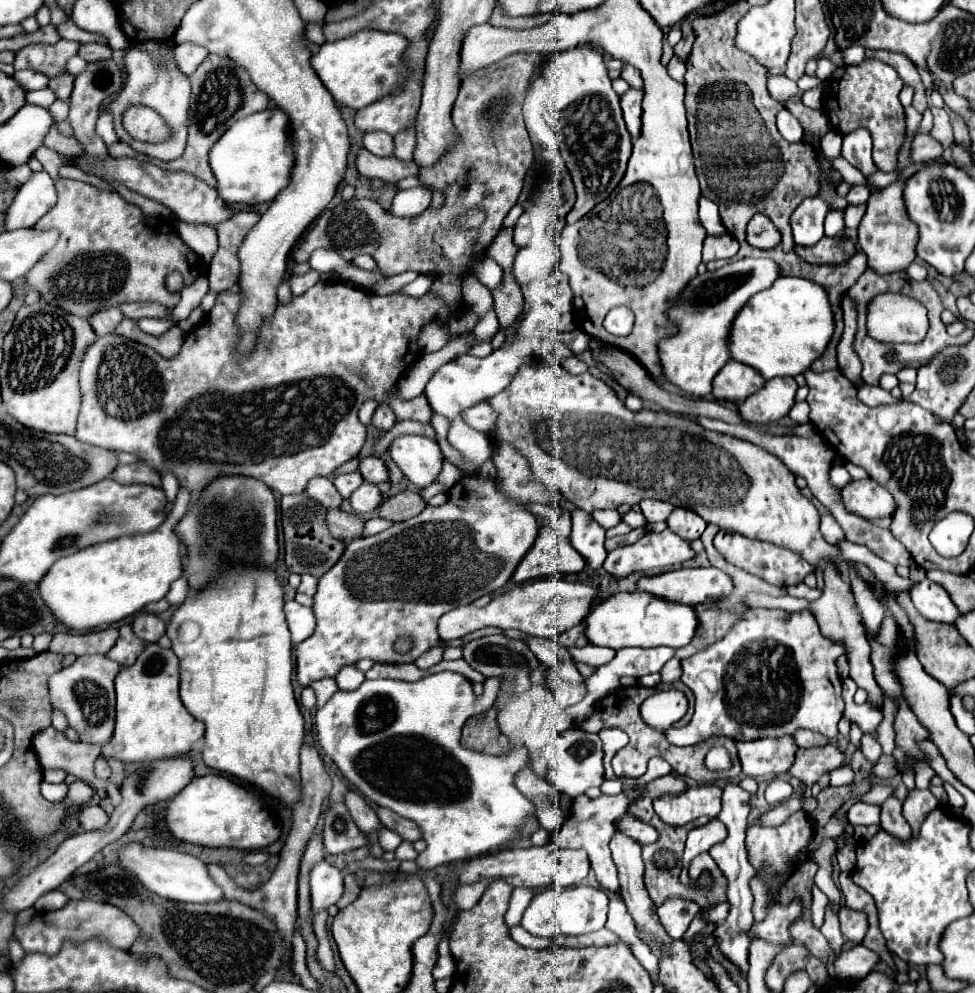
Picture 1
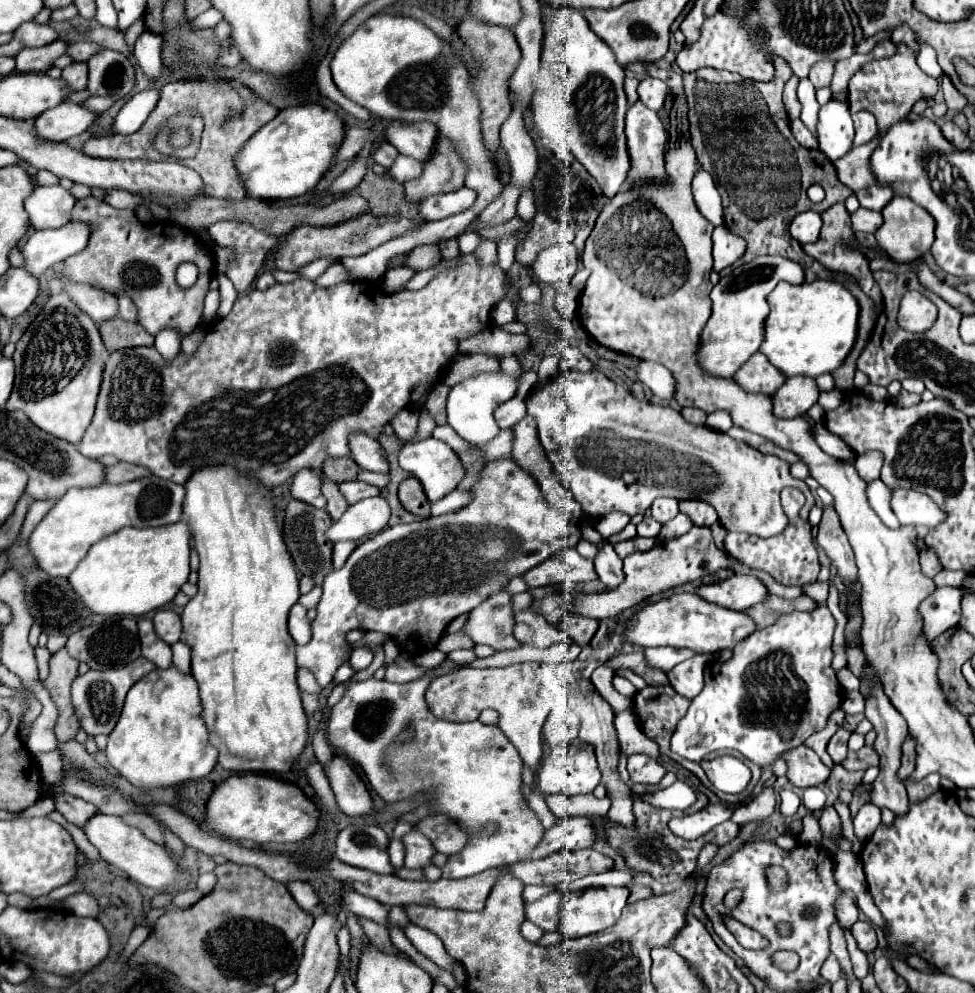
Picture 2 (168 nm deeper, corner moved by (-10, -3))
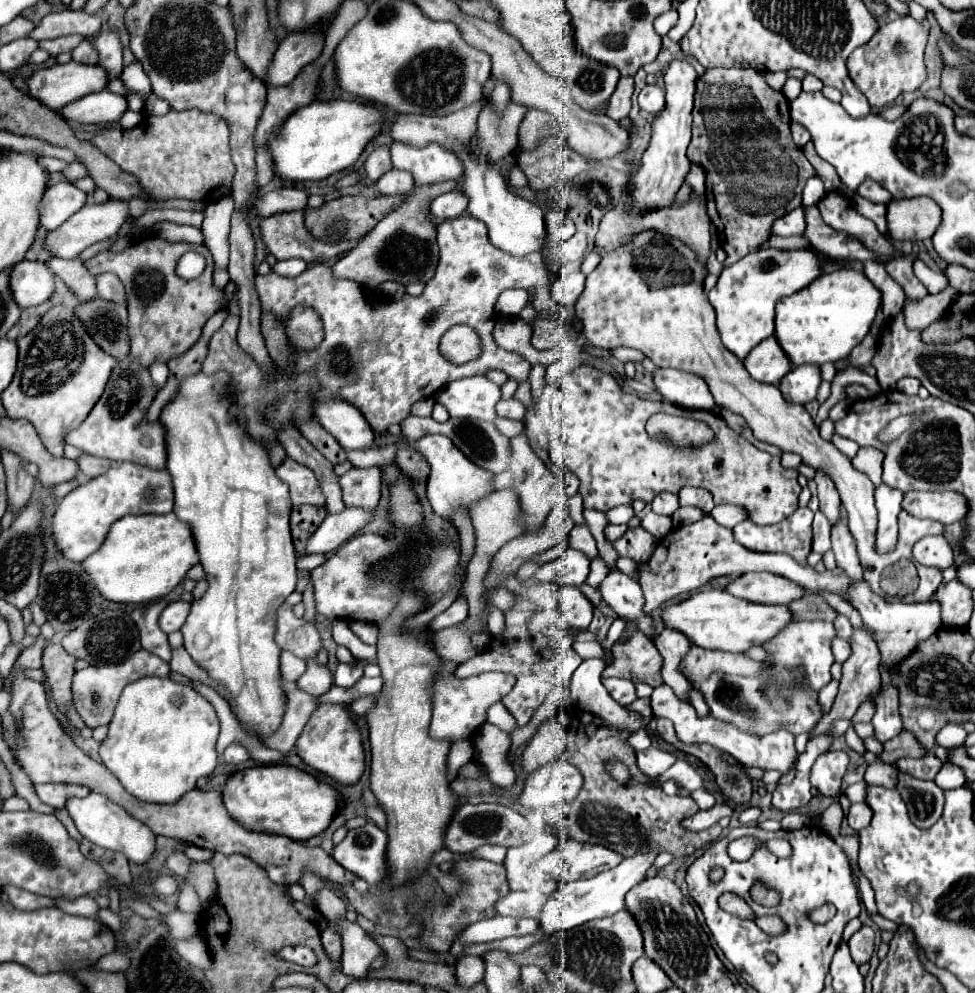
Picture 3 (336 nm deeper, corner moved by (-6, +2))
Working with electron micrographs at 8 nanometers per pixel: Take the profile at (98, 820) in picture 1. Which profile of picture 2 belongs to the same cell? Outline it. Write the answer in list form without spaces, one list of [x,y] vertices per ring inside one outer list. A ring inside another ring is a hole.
[[[56,794],[54,796],[54,802],[56,802],[56,810],[62,812],[62,816],[76,824],[78,828],[84,828],[84,822],[88,822],[92,816],[100,814],[100,810],[96,808],[96,804],[92,802],[86,802],[78,796],[70,796],[70,794]]]

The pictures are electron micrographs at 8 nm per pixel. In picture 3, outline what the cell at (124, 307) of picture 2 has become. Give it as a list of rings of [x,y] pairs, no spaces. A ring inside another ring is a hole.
[[[112,273],[96,275],[96,285],[98,285],[98,297],[100,299],[108,299],[108,301],[114,301],[114,303],[126,301],[124,285],[120,283],[120,279],[116,275],[112,275]]]

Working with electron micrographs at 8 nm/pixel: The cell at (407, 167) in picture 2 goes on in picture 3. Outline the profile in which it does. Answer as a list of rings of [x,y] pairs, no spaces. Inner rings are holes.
[[[396,169],[388,171],[388,175],[382,175],[380,181],[376,181],[376,189],[380,191],[380,195],[406,195],[408,191],[412,191],[412,187],[412,175]]]

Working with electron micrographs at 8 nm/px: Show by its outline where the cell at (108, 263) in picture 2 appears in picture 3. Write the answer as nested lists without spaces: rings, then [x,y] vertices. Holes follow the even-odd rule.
[[[150,237],[126,247],[122,253],[100,251],[96,257],[86,261],[92,275],[100,275],[104,271],[116,273],[122,285],[126,287],[126,303],[128,303],[128,333],[130,333],[130,359],[138,363],[146,363],[150,367],[156,359],[170,361],[180,353],[192,347],[204,323],[224,307],[226,297],[224,291],[214,287],[210,279],[214,271],[214,259],[204,245],[188,245],[188,243],[168,243],[160,237]],[[186,251],[196,251],[204,255],[206,269],[200,277],[186,281],[176,275],[178,259]]]

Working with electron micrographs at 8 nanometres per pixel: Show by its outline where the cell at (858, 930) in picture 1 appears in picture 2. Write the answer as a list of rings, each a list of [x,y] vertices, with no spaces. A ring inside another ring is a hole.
[[[858,920],[854,926],[852,926],[852,934],[854,934],[854,938],[856,938],[856,942],[858,942],[858,948],[862,950],[862,952],[870,952],[870,950],[874,950],[876,948],[876,932],[874,932],[874,928],[868,924],[868,922],[862,922],[862,920]]]

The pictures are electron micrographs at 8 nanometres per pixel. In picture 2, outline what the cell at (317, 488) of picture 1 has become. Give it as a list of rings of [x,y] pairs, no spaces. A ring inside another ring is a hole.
[[[300,470],[290,484],[290,492],[296,500],[316,508],[326,508],[326,500],[322,496],[322,476],[314,470]]]

